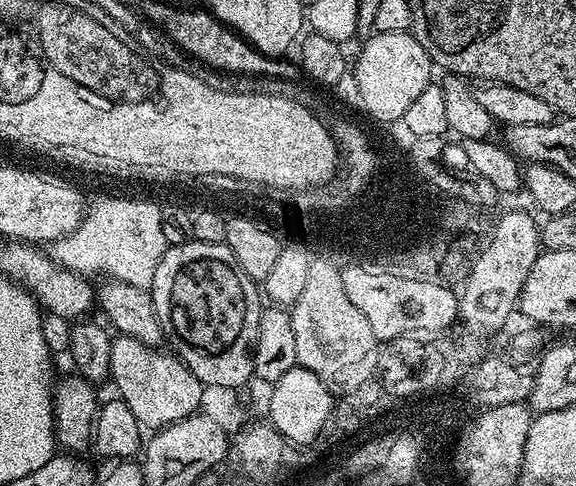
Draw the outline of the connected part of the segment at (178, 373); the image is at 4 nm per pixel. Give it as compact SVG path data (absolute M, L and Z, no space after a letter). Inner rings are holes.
M124 336L114 337L111 344L111 382L117 385L116 393L125 401L127 408L135 412L135 420L139 420L142 427L149 429L150 426L150 431L153 432L198 413L202 409L201 401L207 394L206 387L181 363L180 358L169 352L164 354L163 351L164 349Z

